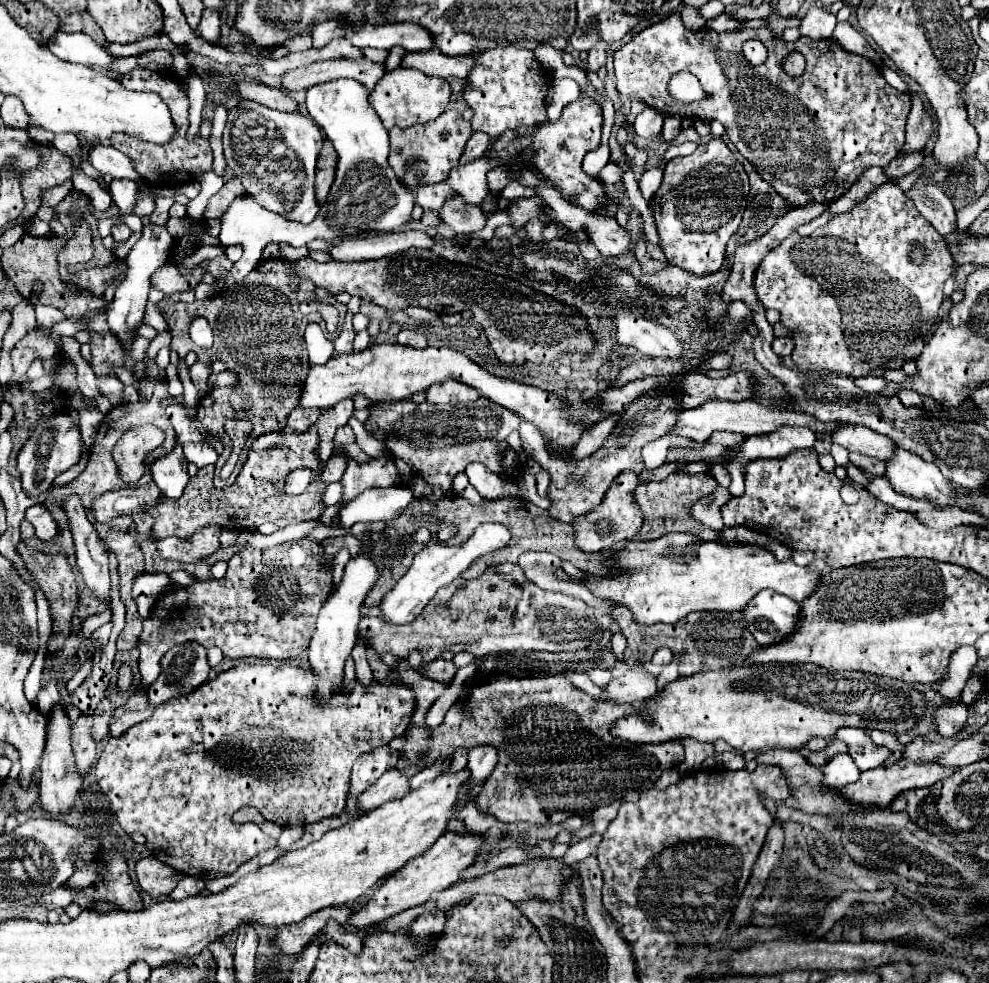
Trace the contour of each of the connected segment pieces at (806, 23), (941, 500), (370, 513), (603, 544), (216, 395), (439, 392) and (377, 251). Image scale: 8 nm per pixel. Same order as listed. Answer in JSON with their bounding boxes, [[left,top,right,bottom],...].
[[800,5,836,41],[886,447,954,505],[340,485,414,527],[572,471,642,551],[198,387,238,433],[426,379,480,405],[328,229,438,261]]

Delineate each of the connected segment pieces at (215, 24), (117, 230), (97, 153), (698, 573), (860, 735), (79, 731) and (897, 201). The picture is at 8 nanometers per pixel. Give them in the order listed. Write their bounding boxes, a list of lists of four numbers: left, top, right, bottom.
[[198,9,220,43],[112,219,132,241],[90,145,138,181],[584,533,820,625],[836,727,892,771],[72,715,96,775],[754,183,954,377]]

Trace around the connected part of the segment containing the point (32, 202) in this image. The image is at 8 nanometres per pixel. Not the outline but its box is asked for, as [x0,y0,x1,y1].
[10,145,72,225]

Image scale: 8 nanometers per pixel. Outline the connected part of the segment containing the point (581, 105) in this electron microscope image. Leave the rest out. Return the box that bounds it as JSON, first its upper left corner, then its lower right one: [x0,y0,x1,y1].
[488,97,606,213]

